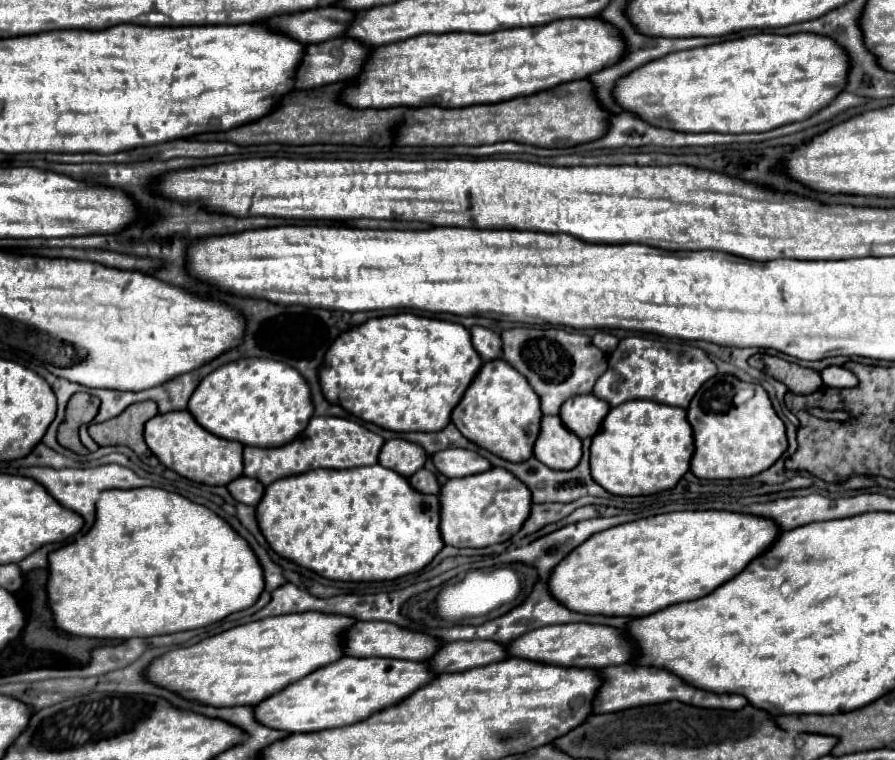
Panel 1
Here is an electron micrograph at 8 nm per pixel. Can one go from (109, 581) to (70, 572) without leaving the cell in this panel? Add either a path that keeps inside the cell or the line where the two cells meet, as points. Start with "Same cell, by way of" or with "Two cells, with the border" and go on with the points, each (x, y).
Same cell, by way of (84, 578)

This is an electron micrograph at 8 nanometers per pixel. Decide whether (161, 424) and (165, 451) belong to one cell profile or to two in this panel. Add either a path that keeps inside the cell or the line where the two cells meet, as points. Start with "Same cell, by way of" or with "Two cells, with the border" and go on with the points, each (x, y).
Same cell, by way of (165, 438)

